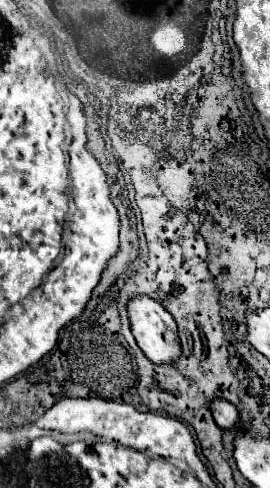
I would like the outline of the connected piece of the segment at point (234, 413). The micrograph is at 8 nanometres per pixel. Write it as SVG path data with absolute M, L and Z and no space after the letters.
M224 399L212 401L212 415L214 415L216 423L220 425L220 429L224 429L224 431L236 431L240 425L238 409Z

